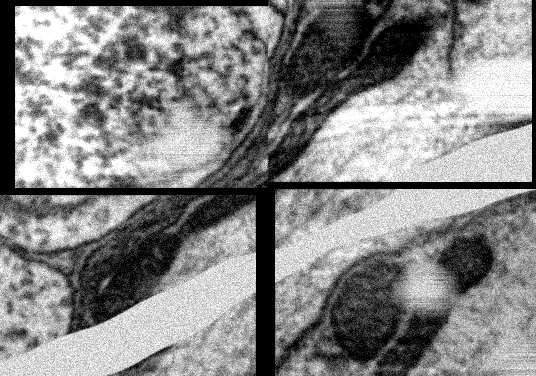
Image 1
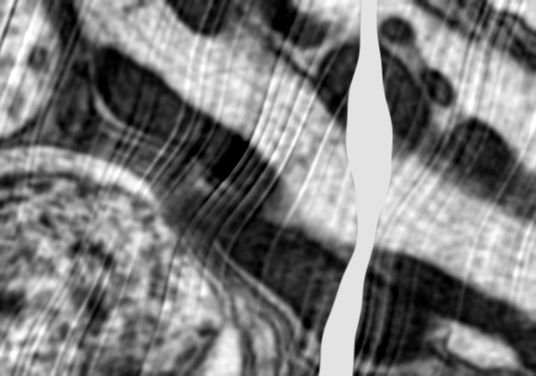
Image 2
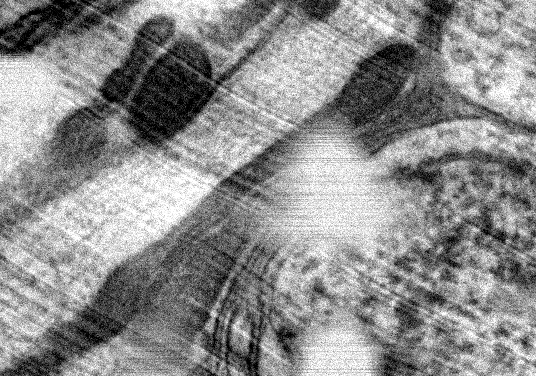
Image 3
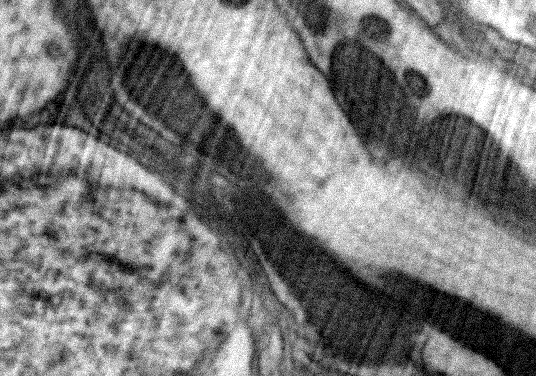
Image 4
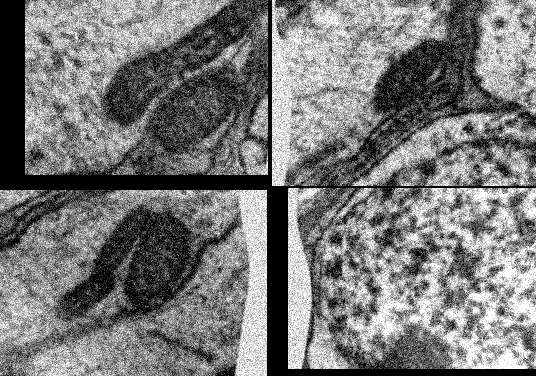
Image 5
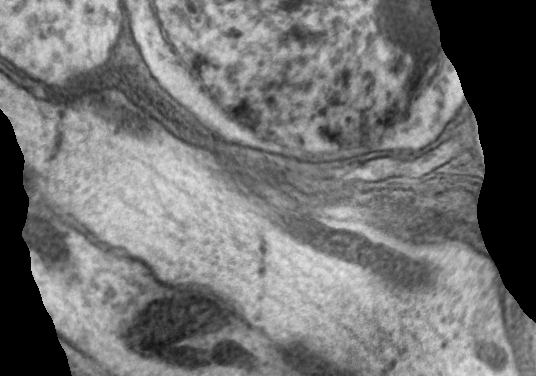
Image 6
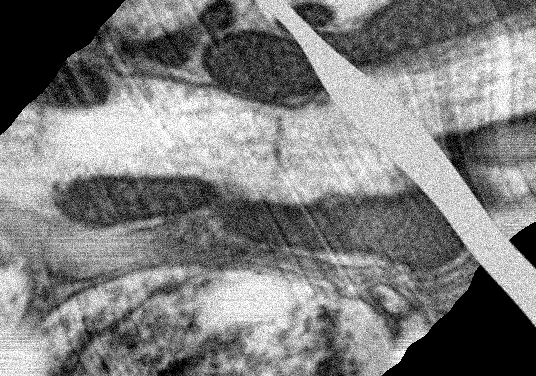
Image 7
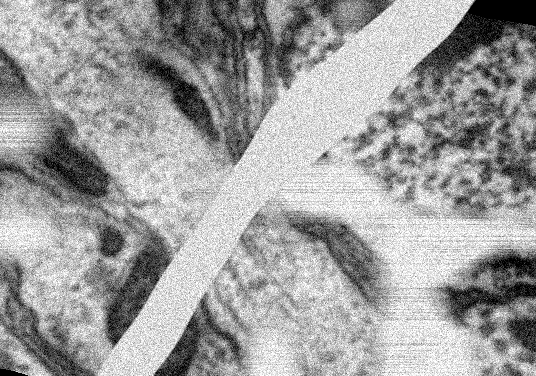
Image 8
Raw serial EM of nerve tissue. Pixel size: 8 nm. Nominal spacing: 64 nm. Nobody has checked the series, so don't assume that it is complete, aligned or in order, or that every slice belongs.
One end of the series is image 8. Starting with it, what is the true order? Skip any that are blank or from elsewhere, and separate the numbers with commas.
8, 6, 5, 1, 3, 2, 4, 7

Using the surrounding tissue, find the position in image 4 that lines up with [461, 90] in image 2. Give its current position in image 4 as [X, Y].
[438, 86]

